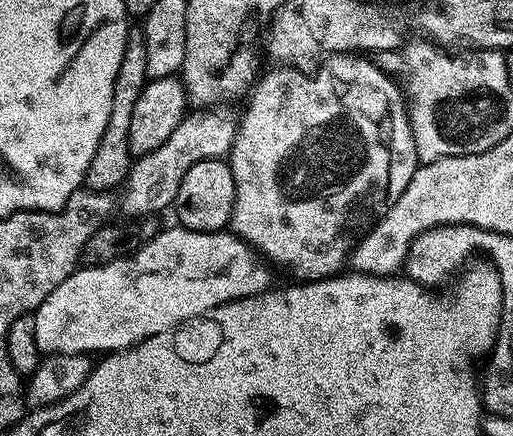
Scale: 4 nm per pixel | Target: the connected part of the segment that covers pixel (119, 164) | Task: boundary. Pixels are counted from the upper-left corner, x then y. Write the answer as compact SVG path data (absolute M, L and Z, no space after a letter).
M128 26L125 57L121 57L121 69L117 69L117 81L113 81L113 109L109 109L109 121L105 124L105 133L101 133L101 141L97 141L97 153L93 153L93 161L89 161L85 180L86 190L111 193L114 192L114 187L122 188L127 182L127 174L131 172L133 162L129 149L129 121L133 117L137 97L141 97L141 89L145 89L149 81L145 69L147 64L145 45L142 26Z

